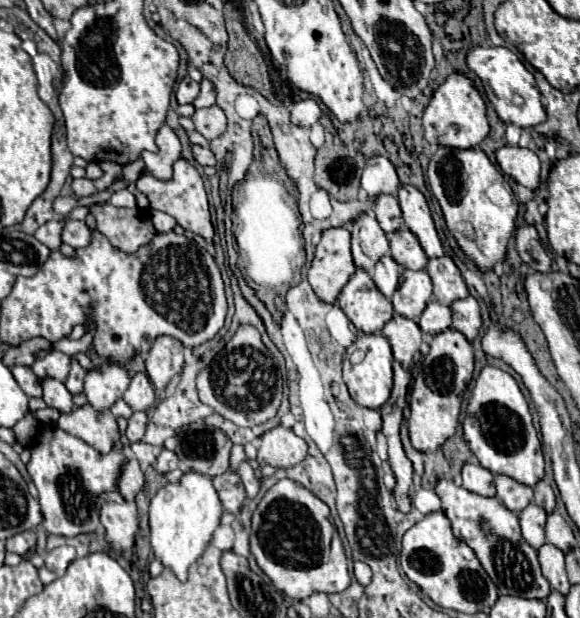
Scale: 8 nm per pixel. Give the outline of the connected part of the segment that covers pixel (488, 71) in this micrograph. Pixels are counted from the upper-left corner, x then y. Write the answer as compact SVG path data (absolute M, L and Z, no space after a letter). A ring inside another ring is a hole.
M474 48L468 52L468 66L474 70L484 82L488 82L496 94L496 100L500 103L493 105L500 120L506 124L516 124L520 128L530 128L536 124L542 124L546 120L546 110L540 102L540 90L536 86L534 76L526 70L522 60L508 48Z

